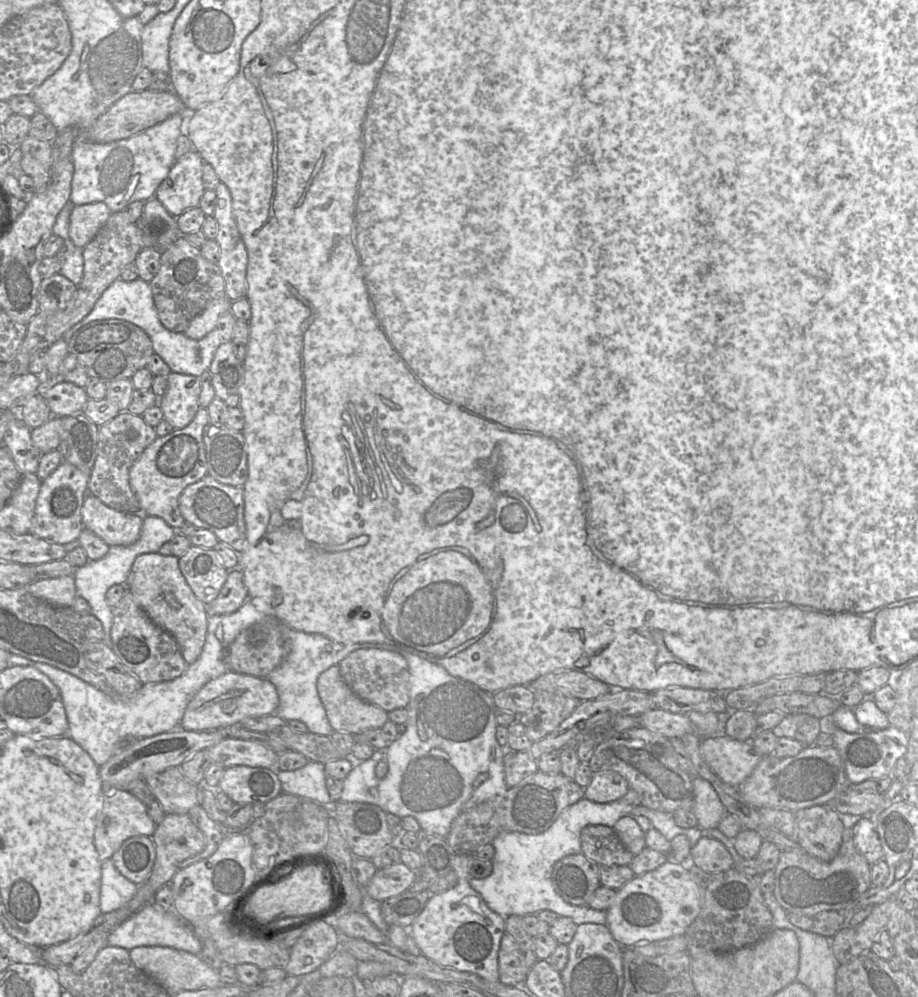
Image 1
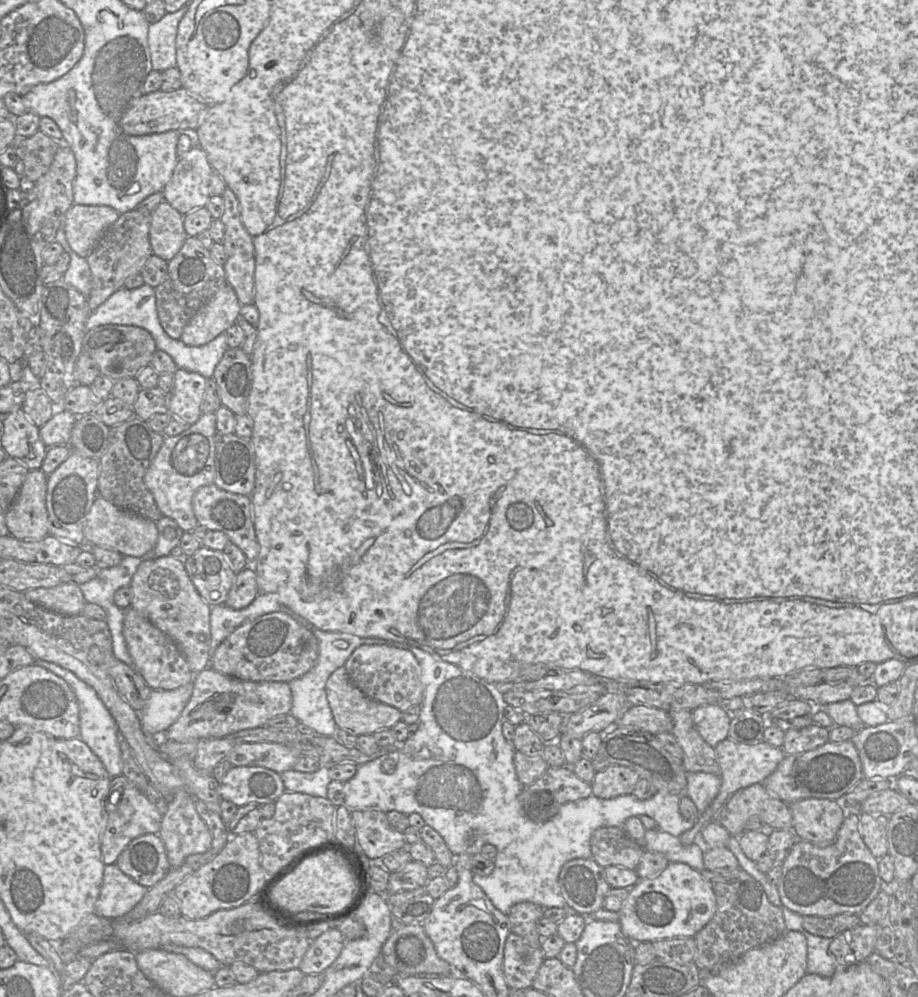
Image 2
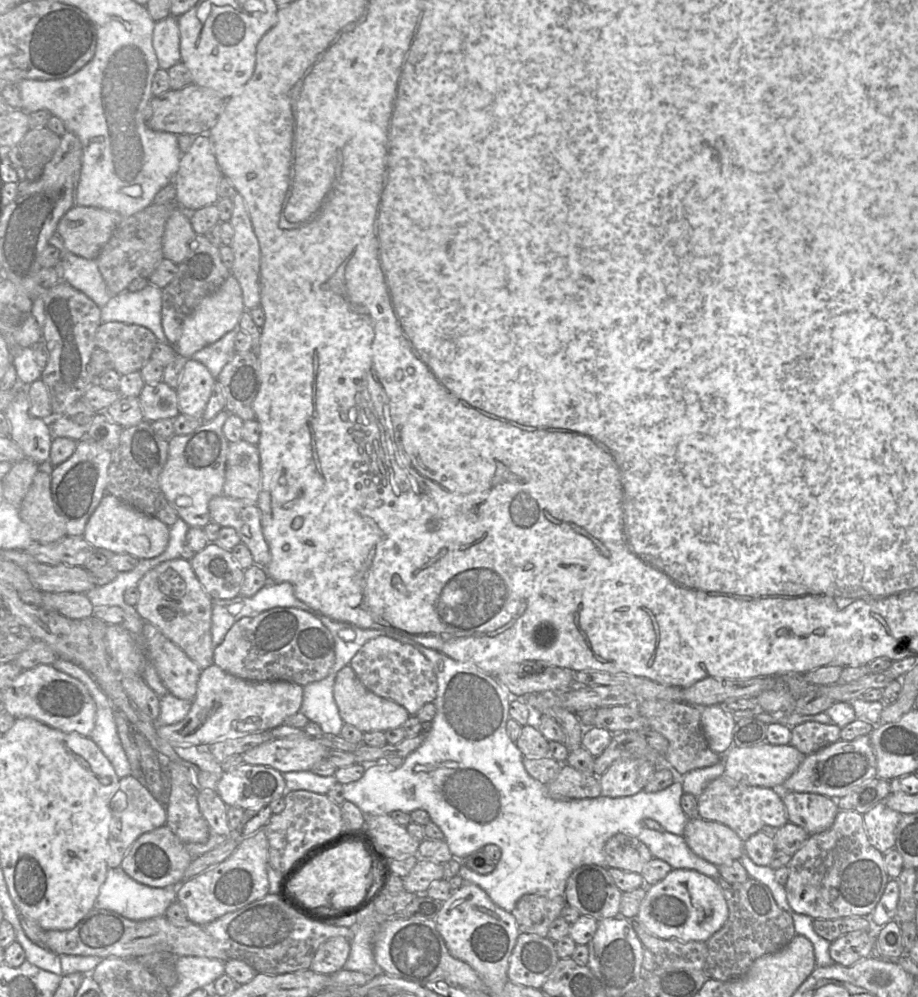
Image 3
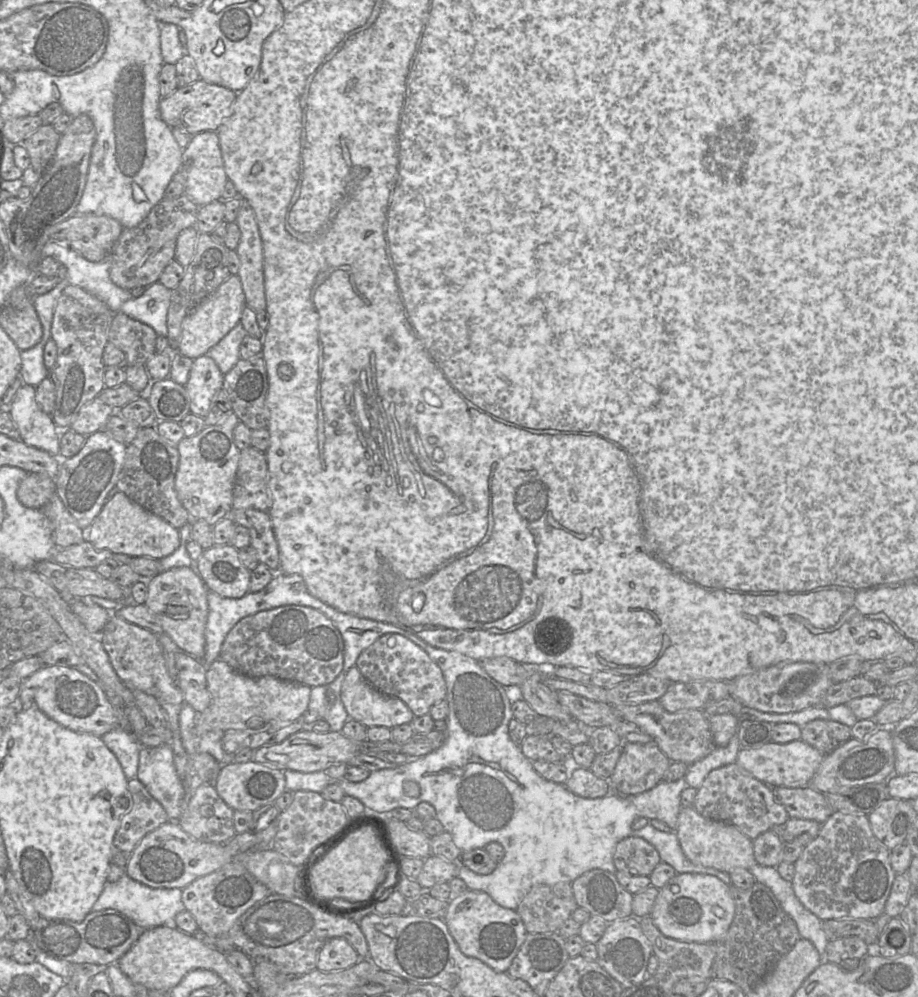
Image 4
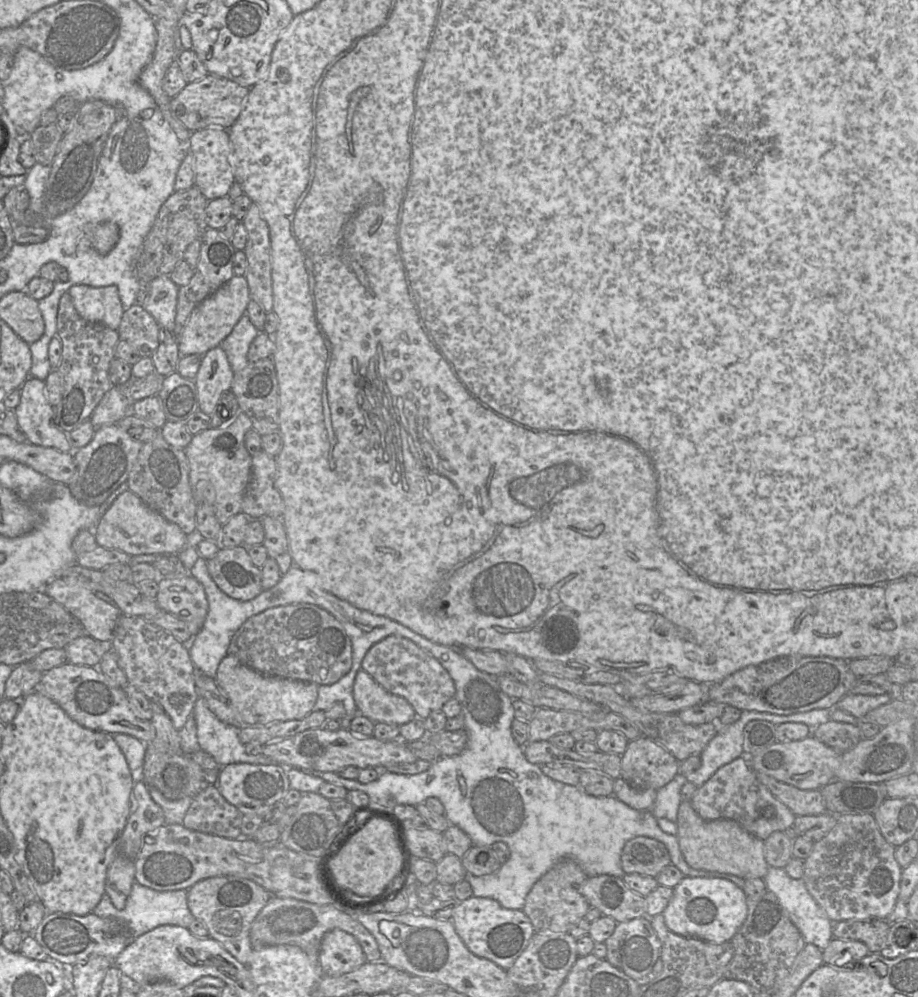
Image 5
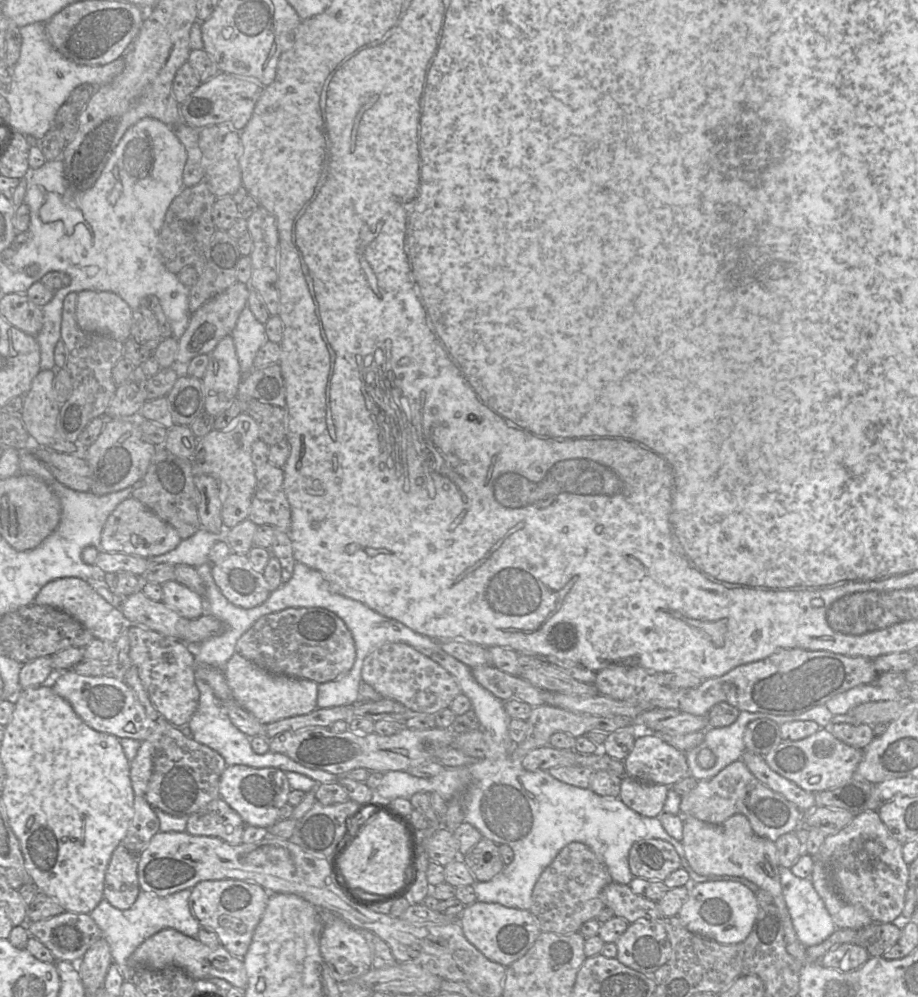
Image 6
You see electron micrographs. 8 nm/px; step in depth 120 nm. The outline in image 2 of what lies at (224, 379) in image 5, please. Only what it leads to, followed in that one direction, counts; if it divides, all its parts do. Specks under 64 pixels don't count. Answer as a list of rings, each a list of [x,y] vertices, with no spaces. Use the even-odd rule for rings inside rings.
[[[178,368],[174,372],[174,385],[168,397],[168,412],[185,424],[196,423],[202,415],[201,403],[206,378],[199,373]]]

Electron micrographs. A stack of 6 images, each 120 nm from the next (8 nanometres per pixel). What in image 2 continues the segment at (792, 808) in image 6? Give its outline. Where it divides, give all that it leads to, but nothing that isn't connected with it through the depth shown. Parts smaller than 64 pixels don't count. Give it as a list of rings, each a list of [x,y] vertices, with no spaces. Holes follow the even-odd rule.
[[[755,783],[736,791],[719,811],[716,822],[727,829],[731,836],[739,837],[752,817],[757,817],[774,830],[792,830],[792,813],[789,804],[770,794],[761,783]]]

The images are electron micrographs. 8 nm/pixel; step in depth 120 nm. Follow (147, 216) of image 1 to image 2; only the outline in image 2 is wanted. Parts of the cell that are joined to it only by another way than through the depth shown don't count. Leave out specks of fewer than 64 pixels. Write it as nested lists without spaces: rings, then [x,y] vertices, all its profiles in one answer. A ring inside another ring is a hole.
[[[165,200],[151,211],[149,240],[153,254],[169,261],[179,252],[188,236],[183,217]]]

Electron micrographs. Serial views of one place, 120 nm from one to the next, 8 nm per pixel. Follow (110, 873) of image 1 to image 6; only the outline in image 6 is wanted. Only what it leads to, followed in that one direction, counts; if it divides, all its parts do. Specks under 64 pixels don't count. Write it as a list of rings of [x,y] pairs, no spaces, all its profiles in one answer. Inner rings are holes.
[[[184,889],[167,896],[140,890],[136,901],[126,910],[113,907],[105,898],[89,913],[101,930],[111,952],[112,962],[116,964],[125,981],[132,980],[135,969],[130,966],[130,956],[146,939],[160,930],[171,928],[189,936],[197,937],[199,922],[192,915],[189,908],[191,889]]]

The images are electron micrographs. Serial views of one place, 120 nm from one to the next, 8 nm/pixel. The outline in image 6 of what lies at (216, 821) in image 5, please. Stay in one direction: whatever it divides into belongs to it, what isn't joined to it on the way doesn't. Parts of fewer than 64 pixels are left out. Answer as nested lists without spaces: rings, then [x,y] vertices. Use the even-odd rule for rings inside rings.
[[[221,797],[188,816],[186,832],[196,836],[217,837],[231,845],[242,843],[246,824]]]

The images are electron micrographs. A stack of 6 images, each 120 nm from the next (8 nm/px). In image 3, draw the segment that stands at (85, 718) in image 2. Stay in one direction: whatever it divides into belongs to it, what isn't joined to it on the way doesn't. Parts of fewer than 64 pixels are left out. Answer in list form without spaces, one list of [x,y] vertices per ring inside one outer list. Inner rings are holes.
[[[58,658],[52,666],[79,681],[88,689],[96,705],[95,722],[90,738],[112,764],[117,776],[131,775],[131,767],[121,745],[115,723],[115,707],[93,677],[74,662]]]

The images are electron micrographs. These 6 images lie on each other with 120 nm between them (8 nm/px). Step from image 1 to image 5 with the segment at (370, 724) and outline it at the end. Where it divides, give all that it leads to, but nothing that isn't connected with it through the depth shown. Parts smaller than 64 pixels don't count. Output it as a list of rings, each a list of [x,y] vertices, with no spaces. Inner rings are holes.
[[[362,669],[356,674],[353,696],[358,714],[374,723],[401,726],[416,717],[413,707],[406,699],[386,691]]]

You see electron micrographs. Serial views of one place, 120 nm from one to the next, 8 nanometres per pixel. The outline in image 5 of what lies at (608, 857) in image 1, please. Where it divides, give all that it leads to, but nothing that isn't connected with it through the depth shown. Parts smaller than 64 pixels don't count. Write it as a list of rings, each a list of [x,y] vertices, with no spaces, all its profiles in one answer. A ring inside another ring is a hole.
[[[638,836],[630,839],[621,852],[621,866],[626,874],[656,877],[670,864],[667,847],[654,838]]]

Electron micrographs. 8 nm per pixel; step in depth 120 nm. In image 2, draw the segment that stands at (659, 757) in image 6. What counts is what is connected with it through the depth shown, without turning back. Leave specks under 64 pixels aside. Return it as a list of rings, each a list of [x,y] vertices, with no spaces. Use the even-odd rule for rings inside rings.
[[[608,766],[600,772],[596,772],[591,781],[592,795],[611,799],[620,795],[631,794],[639,779],[639,775],[628,767]]]

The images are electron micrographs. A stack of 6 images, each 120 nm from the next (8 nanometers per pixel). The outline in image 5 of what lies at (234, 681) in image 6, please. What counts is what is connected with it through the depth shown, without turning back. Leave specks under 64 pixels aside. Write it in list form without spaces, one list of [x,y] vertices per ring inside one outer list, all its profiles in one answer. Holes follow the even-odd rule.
[[[229,654],[220,661],[214,679],[240,715],[242,726],[264,727],[277,722],[302,719],[314,710],[318,697],[319,685],[313,682],[265,675]]]

